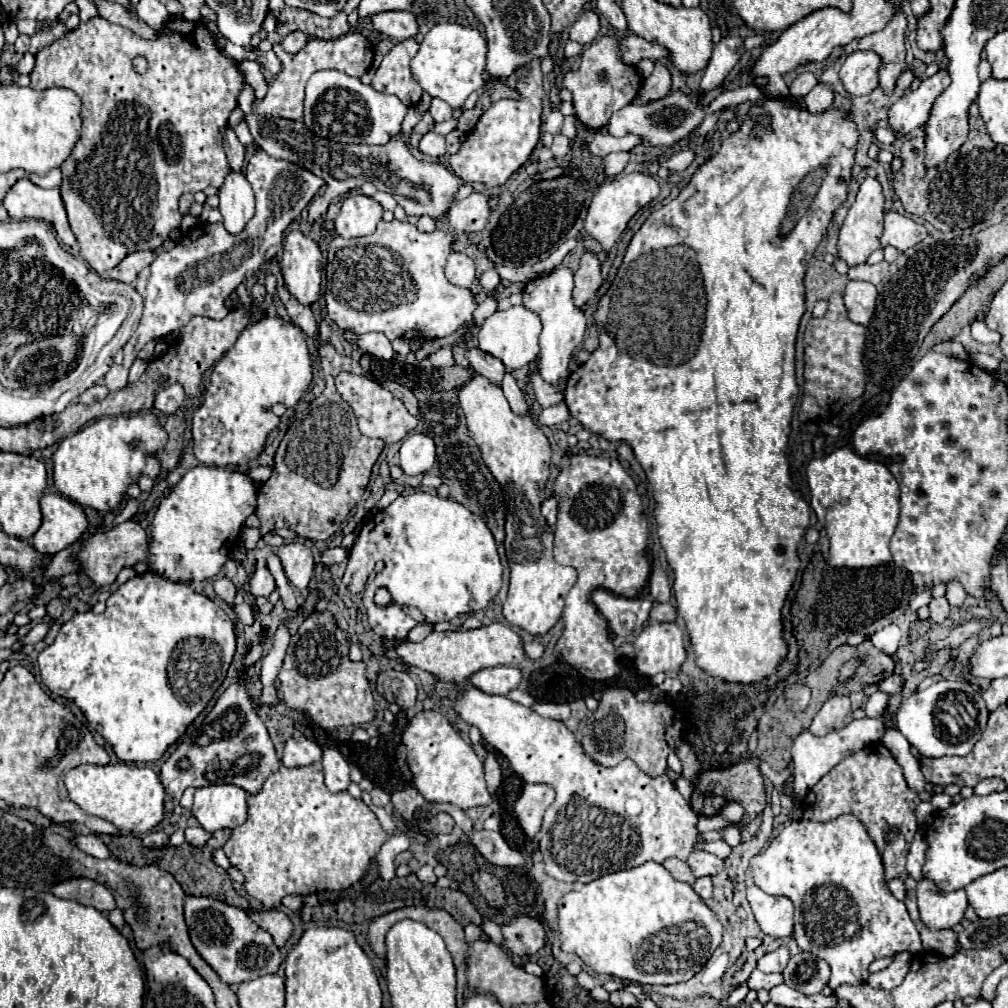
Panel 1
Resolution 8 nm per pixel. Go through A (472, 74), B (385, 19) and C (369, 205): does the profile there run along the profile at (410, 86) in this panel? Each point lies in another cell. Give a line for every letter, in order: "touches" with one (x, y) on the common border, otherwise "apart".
A: touches (410, 71)
B: touches (404, 39)
C: apart

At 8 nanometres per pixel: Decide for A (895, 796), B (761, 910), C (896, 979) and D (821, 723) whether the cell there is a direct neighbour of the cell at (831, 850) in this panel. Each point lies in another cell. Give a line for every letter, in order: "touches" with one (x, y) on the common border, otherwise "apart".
A: touches (867, 833)
B: touches (777, 896)
C: touches (904, 951)
D: apart

